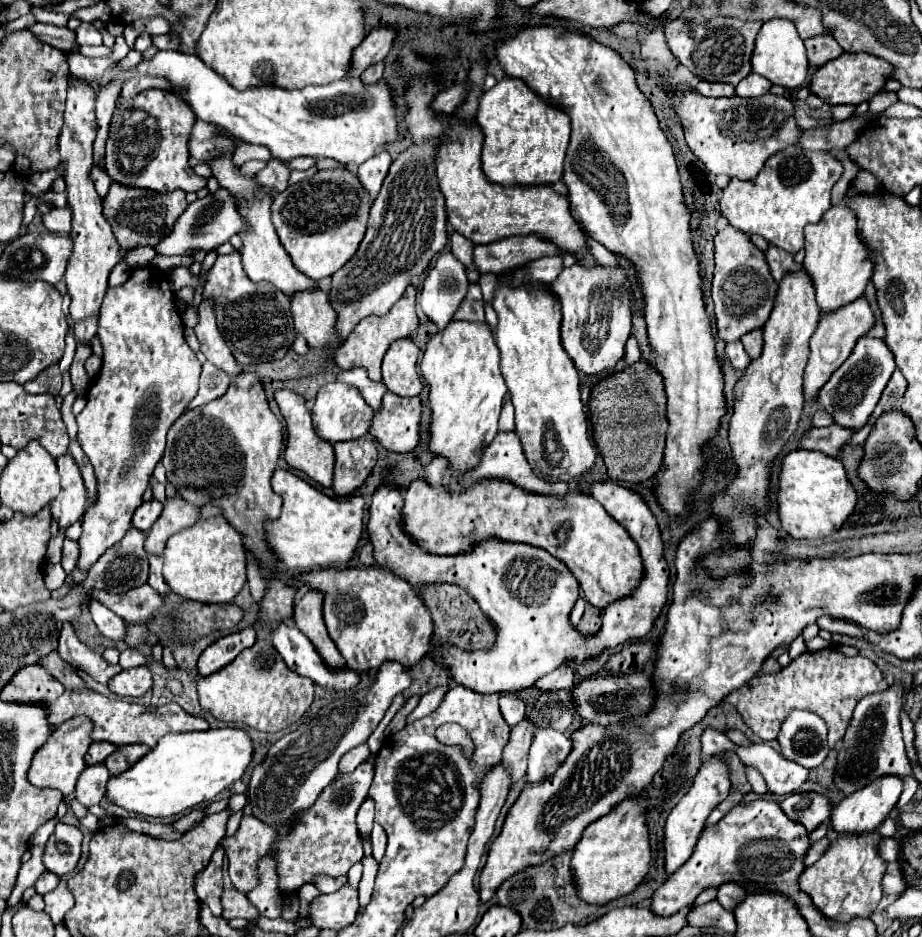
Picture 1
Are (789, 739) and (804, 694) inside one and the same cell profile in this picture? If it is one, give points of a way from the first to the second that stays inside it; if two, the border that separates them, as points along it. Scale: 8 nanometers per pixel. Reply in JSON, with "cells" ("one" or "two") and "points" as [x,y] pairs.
{"cells":"two","points":[[775,739],[778,736],[781,722],[788,717],[790,711],[805,709],[813,711],[821,716],[821,718],[824,718],[827,725],[829,750]]}

